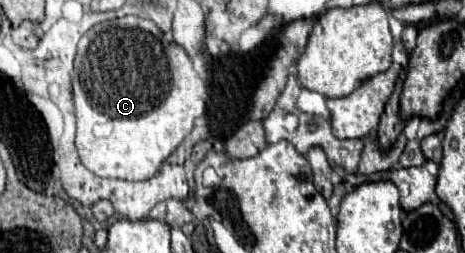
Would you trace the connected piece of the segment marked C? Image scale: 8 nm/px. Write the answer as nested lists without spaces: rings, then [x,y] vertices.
[[[123,16],[101,22],[79,40],[75,56],[73,104],[75,116],[79,118],[75,138],[79,158],[85,168],[103,178],[147,180],[159,172],[163,160],[193,130],[195,118],[205,114],[205,98],[205,82],[193,70],[191,58],[179,44],[161,42],[161,30],[153,20]]]

